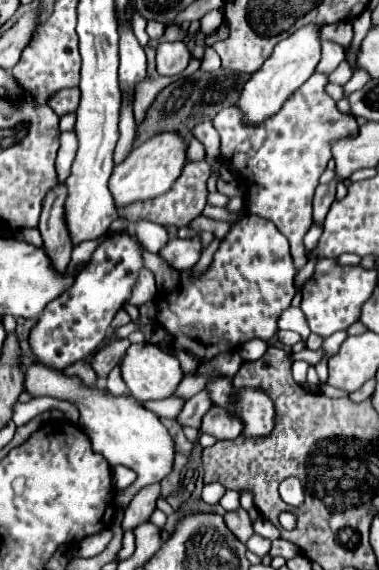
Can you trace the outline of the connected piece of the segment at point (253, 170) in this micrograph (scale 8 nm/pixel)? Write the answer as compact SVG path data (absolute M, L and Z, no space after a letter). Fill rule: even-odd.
M315 72L303 86L299 86L283 108L267 118L261 126L243 124L239 106L221 110L211 122L221 138L221 158L237 172L245 188L245 210L273 222L291 244L291 256L295 268L301 270L307 264L303 236L311 228L311 200L319 186L319 176L325 172L331 156L331 142L343 138L355 138L359 124L351 114L339 112L335 100L327 94L327 74Z

